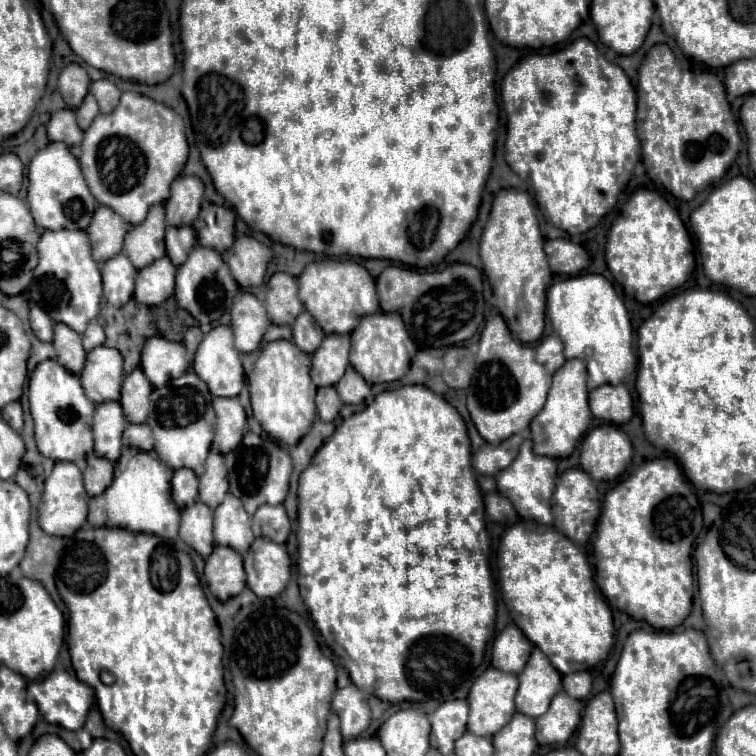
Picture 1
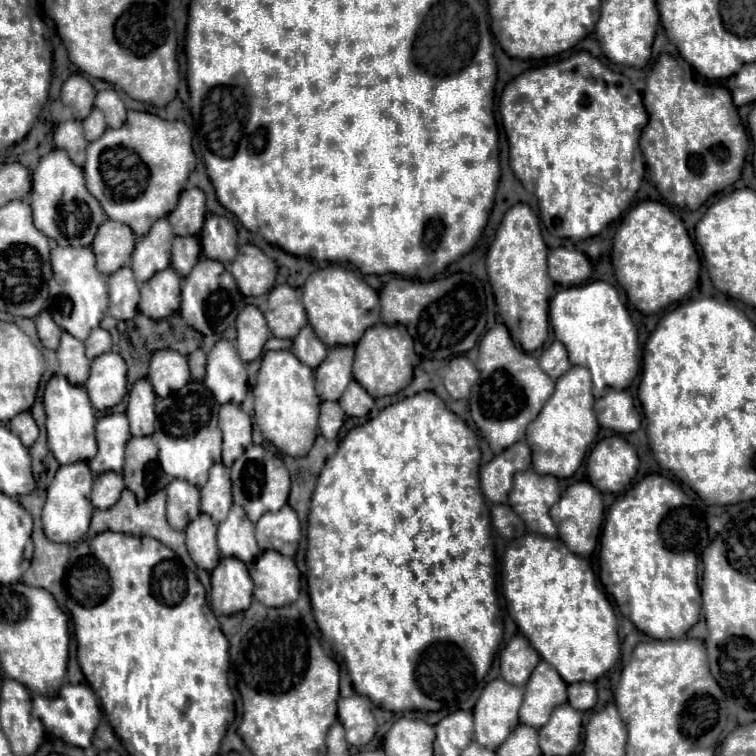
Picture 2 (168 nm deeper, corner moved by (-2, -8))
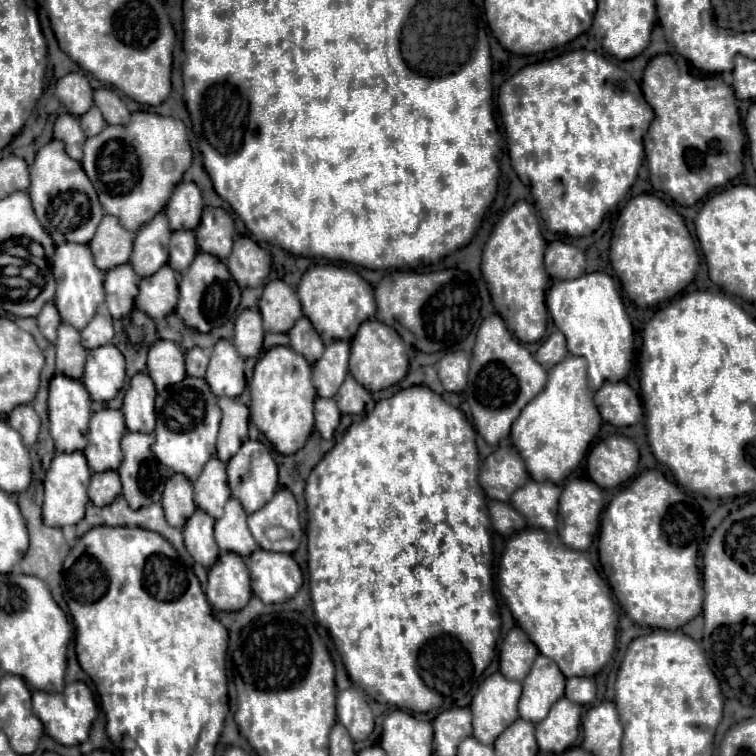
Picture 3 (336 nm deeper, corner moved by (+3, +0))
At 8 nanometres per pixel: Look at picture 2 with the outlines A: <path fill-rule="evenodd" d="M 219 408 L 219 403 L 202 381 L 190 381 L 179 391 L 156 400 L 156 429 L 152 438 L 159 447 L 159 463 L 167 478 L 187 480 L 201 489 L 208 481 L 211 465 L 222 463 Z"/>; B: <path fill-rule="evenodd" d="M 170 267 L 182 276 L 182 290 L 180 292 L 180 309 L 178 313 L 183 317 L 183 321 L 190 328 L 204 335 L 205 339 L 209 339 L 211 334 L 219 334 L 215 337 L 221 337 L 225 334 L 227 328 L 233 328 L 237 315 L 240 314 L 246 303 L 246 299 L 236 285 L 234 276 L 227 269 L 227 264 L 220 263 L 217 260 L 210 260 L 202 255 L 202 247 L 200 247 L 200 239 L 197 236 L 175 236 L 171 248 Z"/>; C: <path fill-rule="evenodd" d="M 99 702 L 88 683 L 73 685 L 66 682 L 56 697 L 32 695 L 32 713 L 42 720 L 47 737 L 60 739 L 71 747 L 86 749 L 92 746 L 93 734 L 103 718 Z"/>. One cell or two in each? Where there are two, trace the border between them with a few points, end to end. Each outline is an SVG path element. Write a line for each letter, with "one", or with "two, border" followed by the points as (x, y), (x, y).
A: one
B: two, border (202, 255), (192, 267), (183, 278)
C: one

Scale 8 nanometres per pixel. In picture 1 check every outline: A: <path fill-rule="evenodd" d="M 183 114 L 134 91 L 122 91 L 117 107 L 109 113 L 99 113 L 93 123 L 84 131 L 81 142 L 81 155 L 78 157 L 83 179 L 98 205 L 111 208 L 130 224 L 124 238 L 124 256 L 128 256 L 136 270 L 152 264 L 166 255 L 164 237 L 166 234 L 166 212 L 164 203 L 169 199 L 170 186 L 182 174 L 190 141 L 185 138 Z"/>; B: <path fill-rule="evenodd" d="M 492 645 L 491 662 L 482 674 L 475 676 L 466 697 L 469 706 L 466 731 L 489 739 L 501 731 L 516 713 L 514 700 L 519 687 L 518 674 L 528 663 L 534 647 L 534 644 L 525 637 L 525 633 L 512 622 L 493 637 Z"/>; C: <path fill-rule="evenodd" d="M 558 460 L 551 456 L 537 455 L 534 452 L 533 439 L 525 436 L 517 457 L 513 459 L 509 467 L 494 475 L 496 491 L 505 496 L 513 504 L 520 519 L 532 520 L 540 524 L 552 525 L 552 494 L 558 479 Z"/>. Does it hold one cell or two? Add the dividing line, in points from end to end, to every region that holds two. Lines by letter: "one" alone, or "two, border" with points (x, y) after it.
A: two, border (163, 203), (155, 203), (147, 210), (143, 220), (130, 225)
B: two, border (489, 666), (491, 665), (517, 675)
C: one

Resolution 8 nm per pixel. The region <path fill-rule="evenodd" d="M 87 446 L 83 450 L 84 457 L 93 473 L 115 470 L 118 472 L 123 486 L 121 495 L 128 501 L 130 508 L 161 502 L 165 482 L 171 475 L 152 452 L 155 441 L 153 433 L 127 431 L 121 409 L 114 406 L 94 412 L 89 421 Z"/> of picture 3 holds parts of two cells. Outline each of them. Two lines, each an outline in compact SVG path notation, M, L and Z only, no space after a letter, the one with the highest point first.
M103 408L91 415L84 457L93 473L117 471L122 463L121 440L127 432L121 409Z
M125 432L121 440L121 450L123 452L122 463L119 464L117 472L123 486L121 495L128 501L130 508L137 509L142 506L161 502L164 492L165 482L171 475L169 469L165 469L156 455L152 452L155 437L153 433Z

